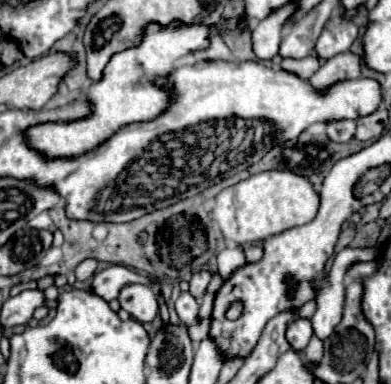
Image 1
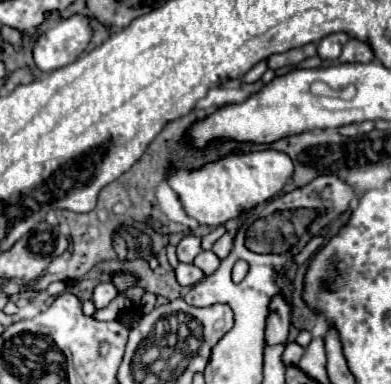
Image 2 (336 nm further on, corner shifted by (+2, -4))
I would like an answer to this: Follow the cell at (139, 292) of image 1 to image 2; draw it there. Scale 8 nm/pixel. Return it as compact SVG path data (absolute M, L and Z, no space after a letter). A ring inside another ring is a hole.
M101 282L93 292L93 302L95 302L97 308L105 308L105 306L109 306L109 302L113 298L117 298L117 294L119 294L119 290L115 288L115 284Z

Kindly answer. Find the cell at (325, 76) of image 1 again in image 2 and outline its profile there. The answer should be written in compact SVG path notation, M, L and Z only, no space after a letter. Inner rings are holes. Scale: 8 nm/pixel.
M351 38L343 46L343 52L339 56L339 62L341 64L349 64L349 62L351 64L367 64L367 62L373 62L373 60L375 60L375 56L373 56L371 48L365 42L355 40L355 38Z

